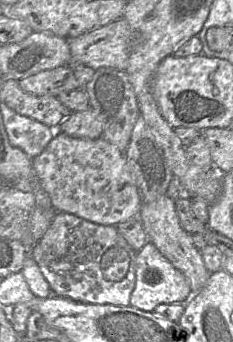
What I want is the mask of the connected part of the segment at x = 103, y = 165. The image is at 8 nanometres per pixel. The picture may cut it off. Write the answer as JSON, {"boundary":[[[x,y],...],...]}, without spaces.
{"boundary":[[[56,132],[45,149],[32,159],[34,172],[57,212],[74,214],[100,225],[114,225],[139,215],[142,199],[129,170],[125,151],[102,137],[83,139]]]}

